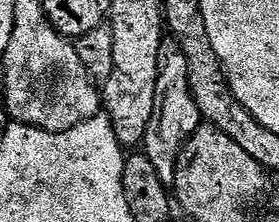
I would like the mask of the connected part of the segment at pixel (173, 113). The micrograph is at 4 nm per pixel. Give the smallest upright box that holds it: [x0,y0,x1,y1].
[141,39,202,187]

